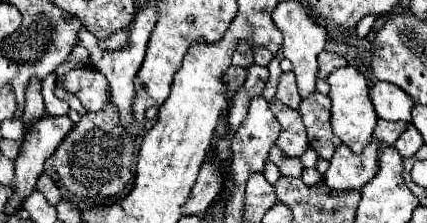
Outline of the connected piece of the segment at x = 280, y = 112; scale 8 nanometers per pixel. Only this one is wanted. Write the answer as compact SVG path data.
M273 99L269 103L269 109L273 111L275 119L281 125L277 147L281 147L285 157L301 157L309 147L305 125L301 121L301 113L295 111L295 109L285 107L279 99Z

